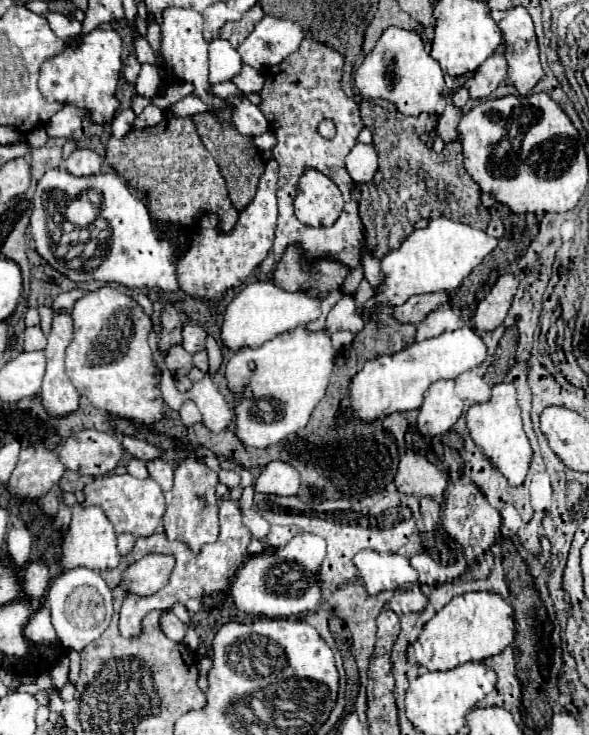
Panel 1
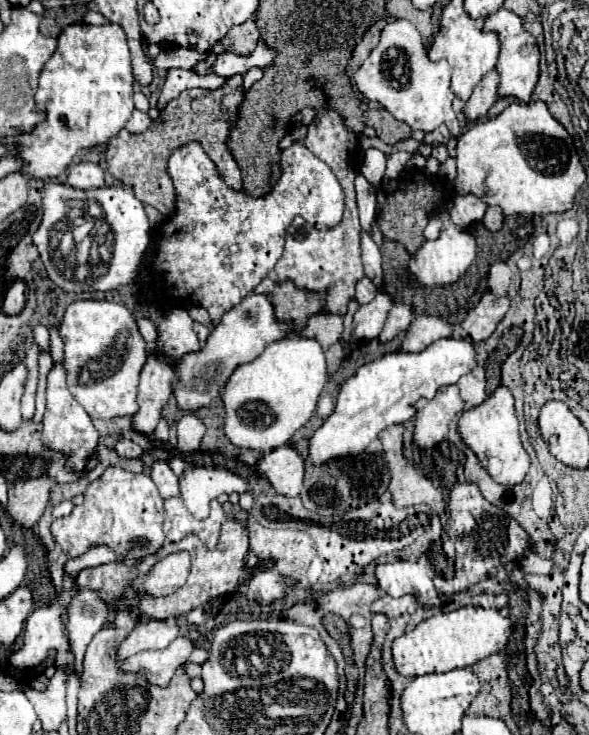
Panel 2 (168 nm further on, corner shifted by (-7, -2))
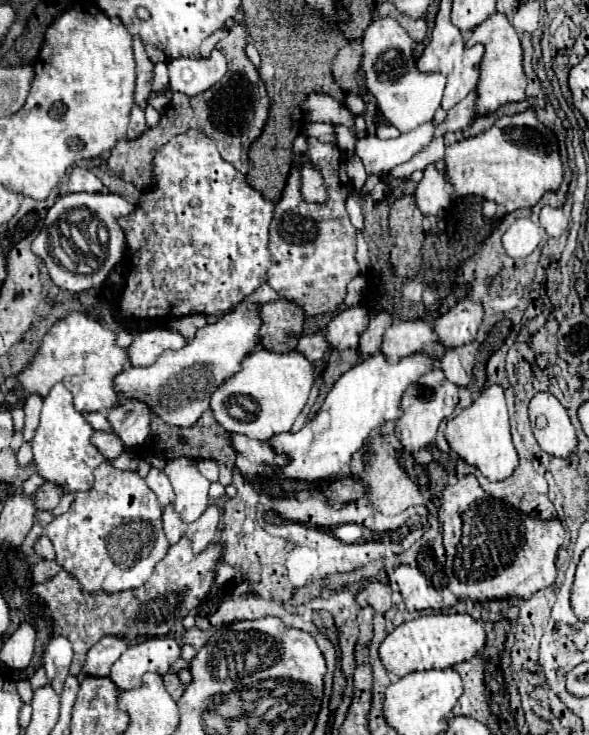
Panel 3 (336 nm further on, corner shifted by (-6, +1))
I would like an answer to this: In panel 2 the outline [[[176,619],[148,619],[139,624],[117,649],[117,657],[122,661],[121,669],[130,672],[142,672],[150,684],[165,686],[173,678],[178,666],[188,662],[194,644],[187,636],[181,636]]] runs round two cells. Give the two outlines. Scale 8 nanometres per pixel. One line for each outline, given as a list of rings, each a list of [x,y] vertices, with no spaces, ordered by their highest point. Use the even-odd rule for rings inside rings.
[[[148,619],[139,624],[117,649],[119,661],[124,661],[138,652],[164,650],[181,636],[176,619]]]
[[[179,636],[164,650],[144,651],[122,661],[121,669],[142,672],[150,684],[165,686],[173,678],[178,666],[188,662],[194,644],[187,636]]]

